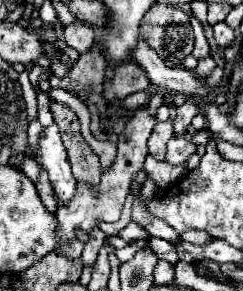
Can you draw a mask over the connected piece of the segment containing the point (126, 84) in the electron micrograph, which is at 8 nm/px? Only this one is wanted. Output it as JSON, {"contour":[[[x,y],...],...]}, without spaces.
{"contour":[[[125,63],[115,67],[115,75],[111,81],[105,81],[105,99],[125,99],[135,91],[143,91],[149,87],[149,79],[145,71],[137,63]]]}

